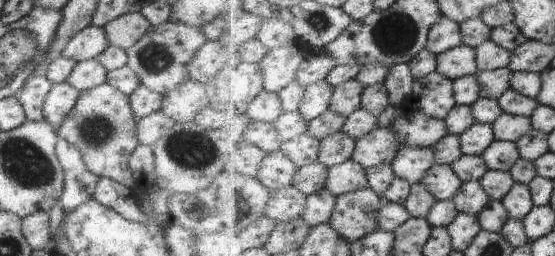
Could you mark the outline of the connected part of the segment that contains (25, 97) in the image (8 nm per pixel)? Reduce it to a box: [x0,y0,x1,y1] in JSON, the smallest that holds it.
[17,75,53,122]

